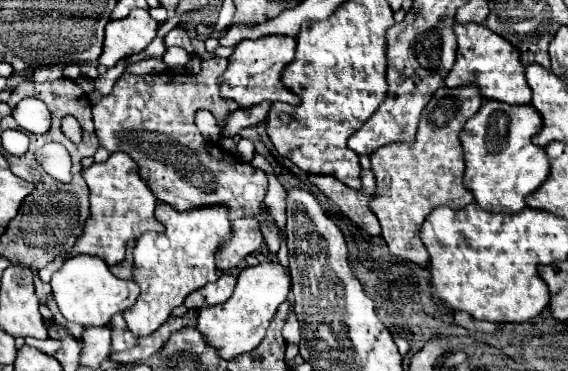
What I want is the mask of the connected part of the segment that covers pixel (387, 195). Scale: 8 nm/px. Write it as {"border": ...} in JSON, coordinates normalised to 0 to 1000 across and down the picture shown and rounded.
{"border":[[[820,226],[806,237],[771,237],[754,286],[743,302],[732,383],[729,388],[683,388],[655,410],[655,464],[662,474],[662,534],[651,544],[655,571],[669,593],[673,642],[680,647],[687,685],[715,706],[754,717],[754,674],[739,647],[739,615],[750,582],[768,555],[799,555],[831,550],[835,528],[817,501],[817,410],[810,388],[810,356],[824,318],[831,318],[852,264],[838,226]]]}

